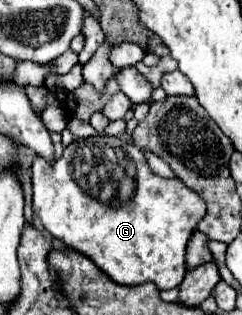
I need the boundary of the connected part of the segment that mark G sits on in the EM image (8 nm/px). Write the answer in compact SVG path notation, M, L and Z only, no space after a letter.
M101 133L101 135L95 135L95 137L87 137L87 139L75 139L71 145L65 147L63 155L59 159L53 159L53 161L47 161L43 157L35 157L35 161L31 163L31 175L33 175L33 213L37 219L41 219L41 225L57 239L61 239L69 249L73 251L79 251L83 253L85 257L89 257L99 269L103 269L115 283L121 283L121 285L141 285L141 283L155 283L159 289L173 289L173 287L179 287L179 283L183 281L185 277L185 245L191 237L191 233L195 231L199 219L205 215L205 201L195 193L191 191L189 187L185 187L179 179L163 179L159 175L155 175L143 155L143 151L131 143L125 143L123 139L119 137L113 137L113 135L107 135L107 133Z

